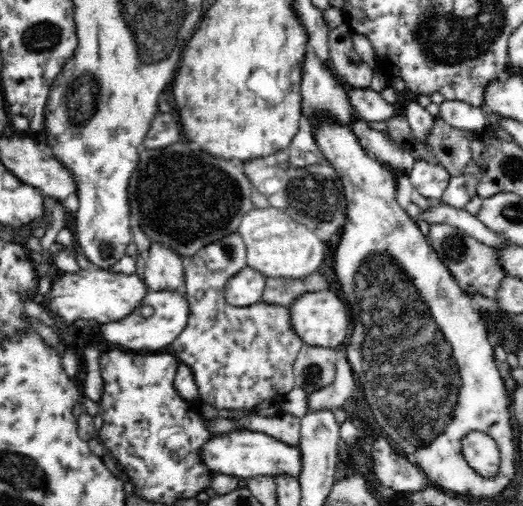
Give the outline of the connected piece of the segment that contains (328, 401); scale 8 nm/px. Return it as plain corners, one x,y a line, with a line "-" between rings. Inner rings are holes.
339,354
335,377
333,384
307,395
307,409
309,409
309,412
333,412
335,409
343,409
347,400
351,399
355,391
356,380
344,354

